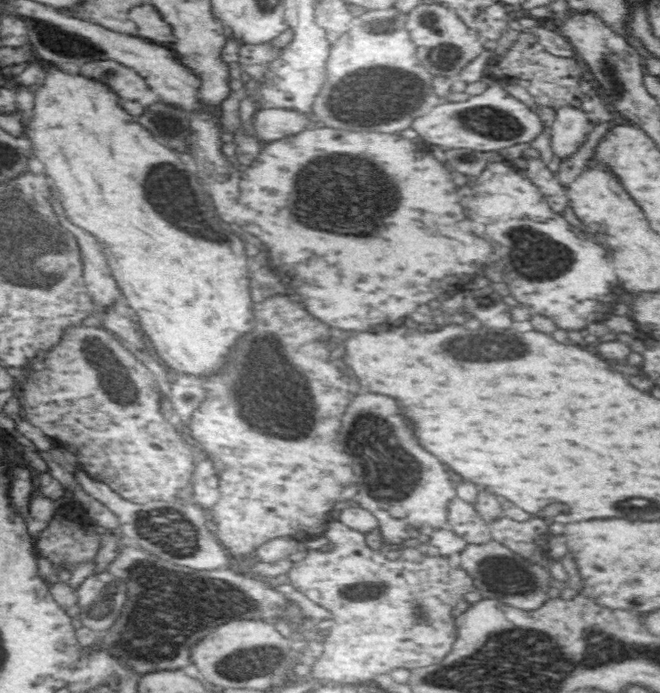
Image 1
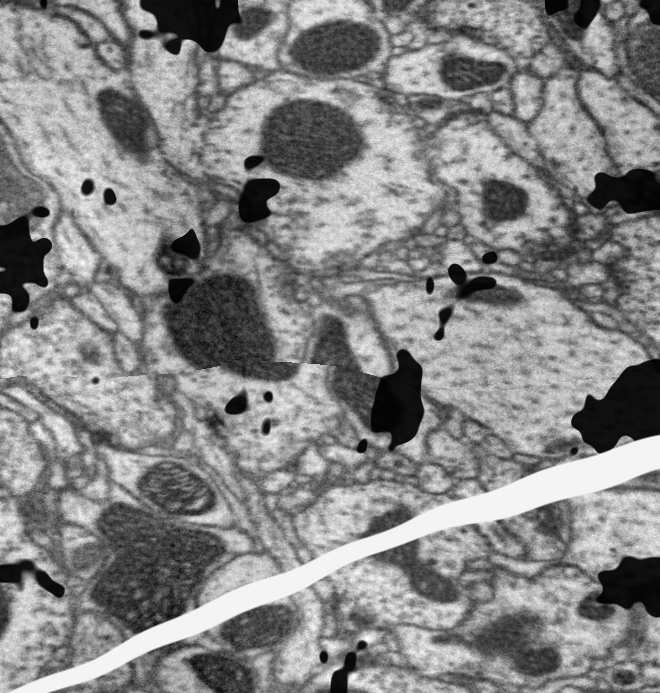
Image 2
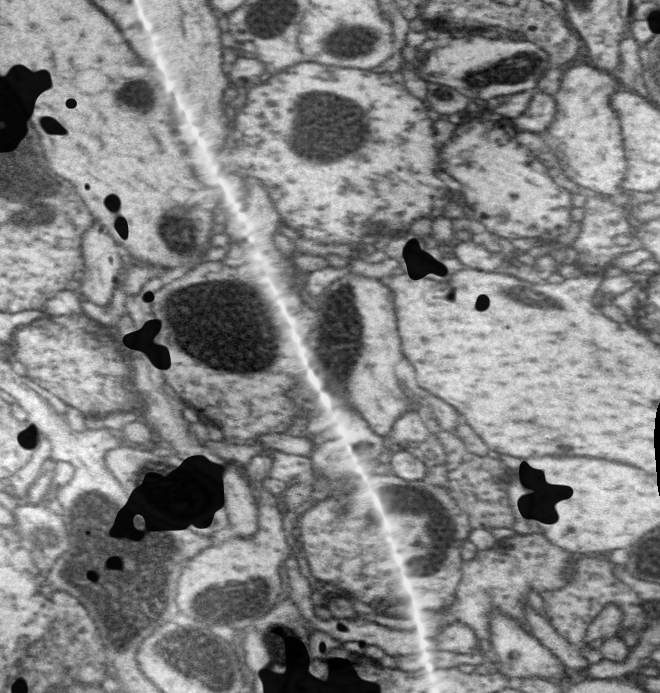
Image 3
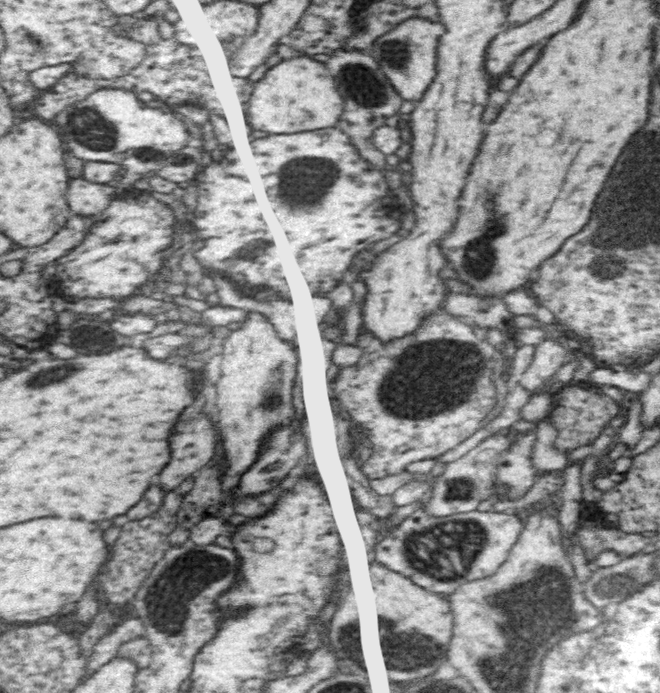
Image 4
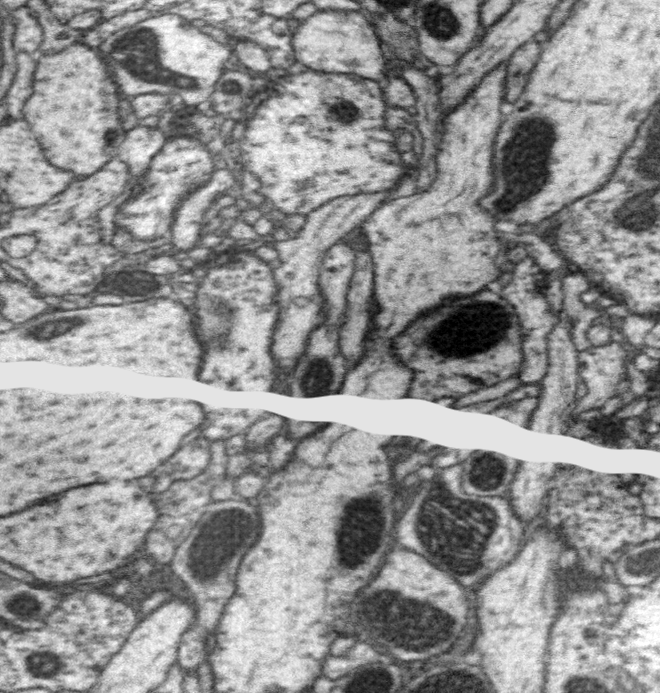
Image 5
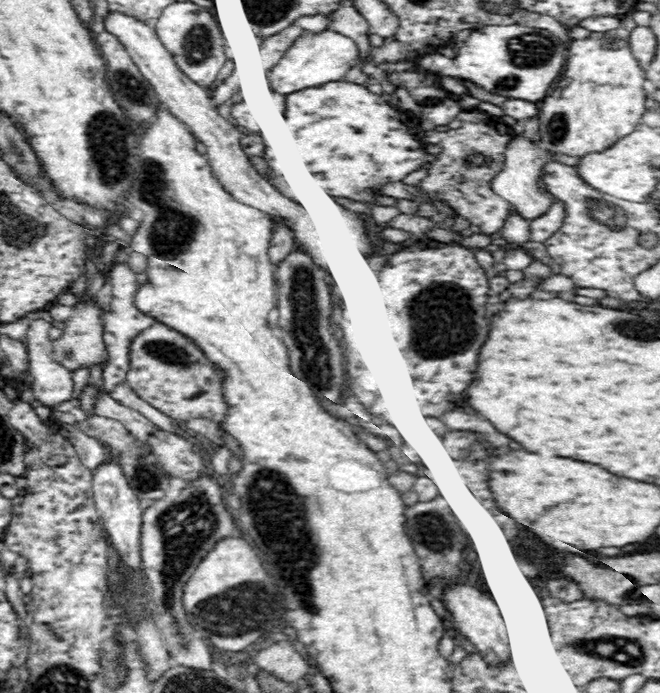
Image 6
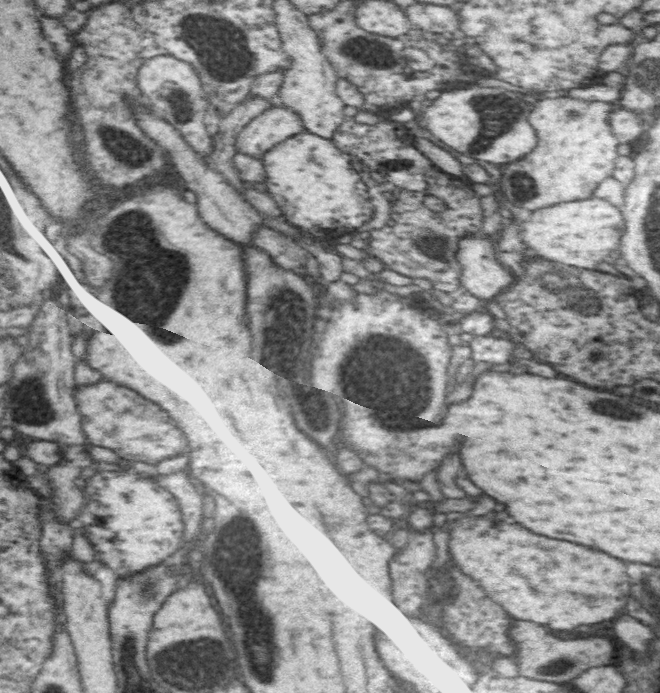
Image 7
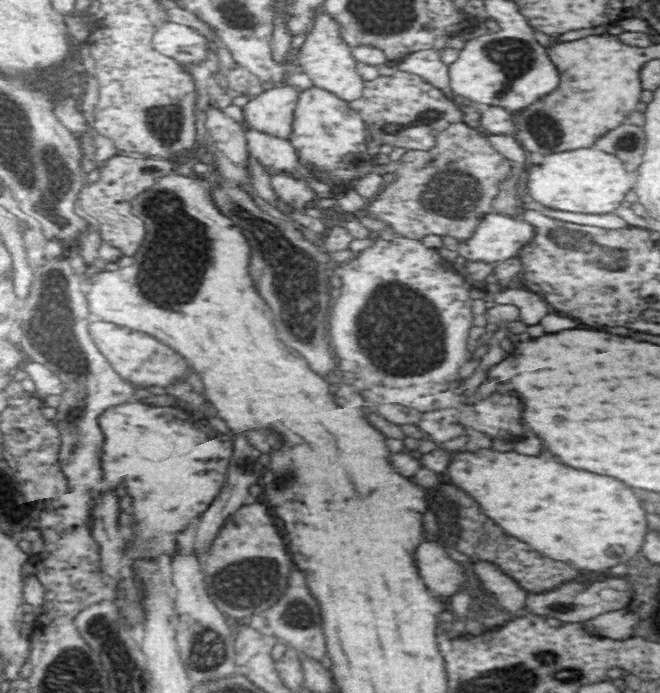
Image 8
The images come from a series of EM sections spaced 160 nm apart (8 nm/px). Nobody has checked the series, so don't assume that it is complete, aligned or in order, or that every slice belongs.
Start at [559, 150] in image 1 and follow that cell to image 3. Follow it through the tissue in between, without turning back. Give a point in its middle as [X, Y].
[541, 114]

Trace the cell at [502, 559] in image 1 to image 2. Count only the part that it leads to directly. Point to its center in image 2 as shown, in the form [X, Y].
[501, 540]

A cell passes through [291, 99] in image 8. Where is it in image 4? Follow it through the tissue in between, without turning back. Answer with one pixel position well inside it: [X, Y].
[301, 94]

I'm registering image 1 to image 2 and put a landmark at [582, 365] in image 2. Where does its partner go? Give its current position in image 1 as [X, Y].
[614, 425]

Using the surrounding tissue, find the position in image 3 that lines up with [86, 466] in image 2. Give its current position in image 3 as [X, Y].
[68, 451]

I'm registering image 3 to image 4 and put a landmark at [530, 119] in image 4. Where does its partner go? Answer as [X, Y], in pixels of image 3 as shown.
[107, 64]

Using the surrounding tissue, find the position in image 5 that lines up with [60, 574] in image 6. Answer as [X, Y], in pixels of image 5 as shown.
[589, 575]

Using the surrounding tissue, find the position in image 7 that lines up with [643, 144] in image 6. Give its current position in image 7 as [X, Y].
[607, 212]

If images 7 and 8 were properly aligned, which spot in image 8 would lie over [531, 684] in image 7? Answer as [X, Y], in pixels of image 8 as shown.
[566, 618]

